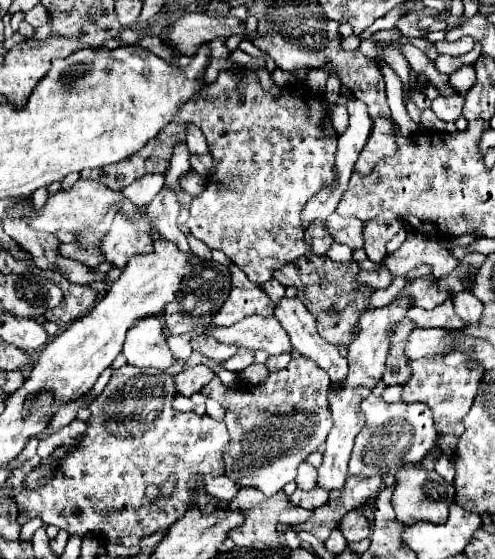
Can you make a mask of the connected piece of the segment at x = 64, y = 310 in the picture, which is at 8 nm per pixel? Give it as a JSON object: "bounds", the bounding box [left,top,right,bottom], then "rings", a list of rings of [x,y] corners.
{"bounds":[32,269,99,327],"rings":[[[39,269],[32,270],[32,274],[35,277],[45,277],[55,282],[61,289],[63,289],[63,301],[53,309],[53,311],[47,311],[45,313],[45,319],[59,325],[59,327],[65,327],[69,323],[73,323],[75,319],[79,319],[81,315],[87,315],[99,293],[91,287],[83,287],[83,285],[75,285],[71,281],[67,281],[65,277],[61,277],[58,272],[42,271]]]}

